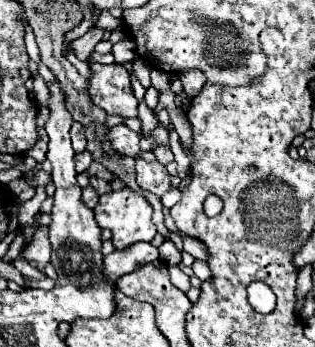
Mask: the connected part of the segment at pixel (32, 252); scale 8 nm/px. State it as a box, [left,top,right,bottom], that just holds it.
[19,226,51,270]

